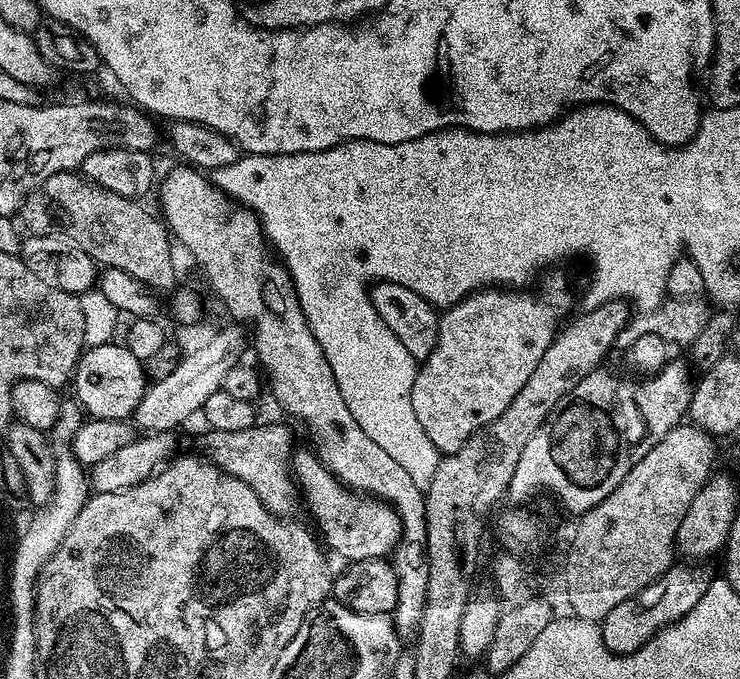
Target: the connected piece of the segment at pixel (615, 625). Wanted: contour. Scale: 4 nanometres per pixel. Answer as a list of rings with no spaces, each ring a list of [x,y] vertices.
[[[679,564],[667,568],[650,586],[646,586],[632,599],[618,602],[618,606],[614,606],[614,610],[610,610],[610,614],[606,614],[606,618],[599,621],[602,642],[606,642],[606,646],[614,654],[634,654],[634,650],[650,642],[650,638],[654,638],[661,628],[668,628],[675,620],[690,614],[690,610],[694,610],[698,603],[698,598],[706,594],[709,573],[704,573],[700,566]]]

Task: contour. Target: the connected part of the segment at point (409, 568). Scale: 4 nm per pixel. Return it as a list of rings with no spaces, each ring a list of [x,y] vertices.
[[[179,167],[158,184],[162,218],[179,247],[181,244],[204,267],[213,294],[224,303],[231,319],[250,329],[250,344],[256,347],[259,367],[262,372],[264,367],[263,375],[267,387],[272,387],[273,398],[308,427],[311,447],[329,472],[353,492],[375,496],[392,505],[400,515],[402,534],[390,556],[398,580],[394,619],[401,637],[411,637],[420,627],[430,582],[424,492],[414,486],[410,474],[378,442],[366,438],[366,430],[346,410],[342,390],[334,382],[334,370],[330,370],[330,362],[326,362],[322,346],[318,346],[318,338],[314,338],[302,314],[292,276],[279,259],[268,260],[270,245],[264,239],[260,219],[248,208],[237,206],[201,169]]]

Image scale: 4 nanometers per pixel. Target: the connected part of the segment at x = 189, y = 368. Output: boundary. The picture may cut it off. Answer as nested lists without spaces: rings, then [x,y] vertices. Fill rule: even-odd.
[[[238,324],[229,325],[214,333],[196,350],[190,353],[187,351],[169,377],[153,381],[149,385],[132,415],[141,431],[175,431],[178,425],[184,423],[192,414],[197,415],[203,409],[210,395],[223,389],[226,375],[241,363],[240,358],[245,348],[248,348],[245,329]]]

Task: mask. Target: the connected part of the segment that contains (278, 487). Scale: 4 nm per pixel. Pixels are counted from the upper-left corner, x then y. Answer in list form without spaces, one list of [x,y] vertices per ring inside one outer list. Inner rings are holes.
[[[263,424],[250,430],[209,431],[204,444],[208,447],[207,455],[213,464],[217,464],[226,474],[246,482],[246,486],[258,494],[266,510],[275,516],[288,518],[293,515],[292,507],[298,504],[298,489],[290,467],[294,455],[292,432],[284,424]]]

